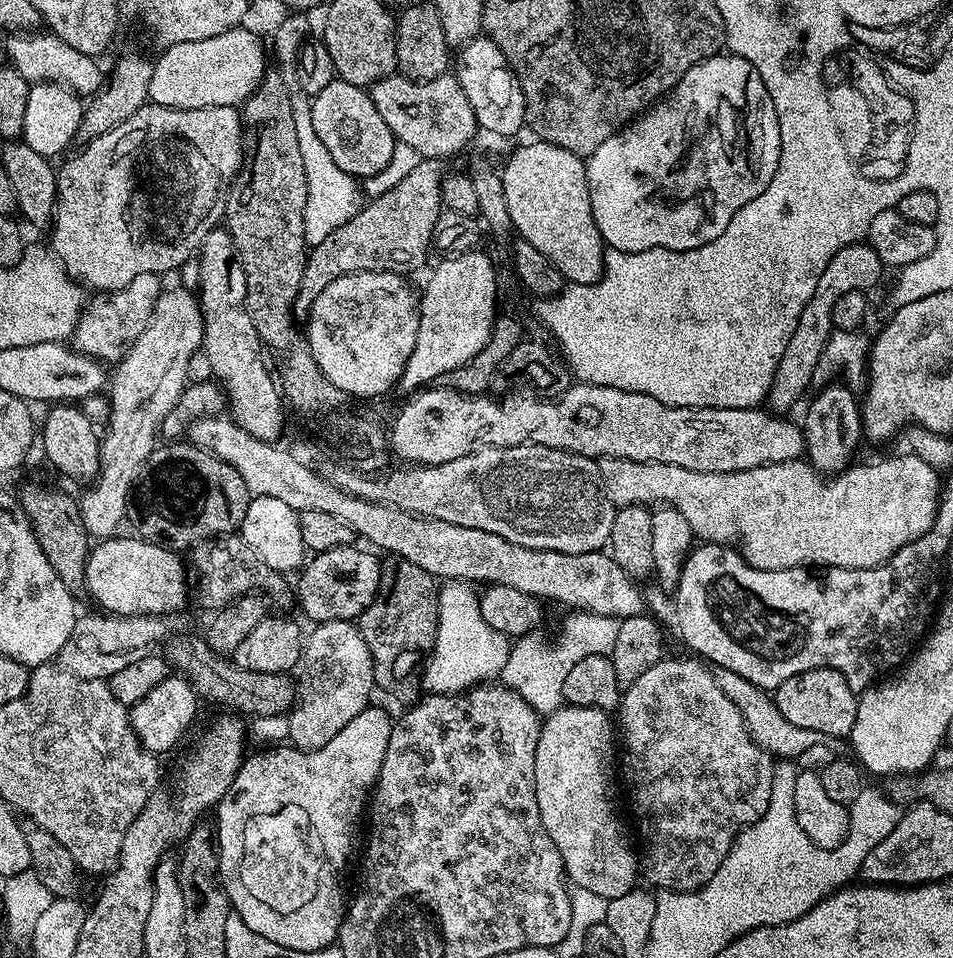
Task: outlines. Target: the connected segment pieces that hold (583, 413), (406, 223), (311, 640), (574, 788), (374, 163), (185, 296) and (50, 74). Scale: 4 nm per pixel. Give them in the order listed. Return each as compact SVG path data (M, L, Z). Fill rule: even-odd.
M583 382L573 383L568 389L561 394L561 396L555 398L541 398L536 394L528 394L532 396L504 396L501 400L491 400L491 395L481 394L479 396L467 396L464 392L455 392L453 388L438 388L435 386L425 387L423 390L417 391L415 395L411 397L412 400L396 417L392 420L392 433L387 433L386 440L390 445L390 452L397 456L400 462L407 462L409 465L416 466L427 466L430 464L441 464L442 462L454 462L454 458L462 458L466 454L475 452L478 446L487 446L490 448L509 448L510 446L518 446L519 444L537 444L538 446L550 446L554 450L566 450L567 452L573 452L574 454L582 454L583 456L590 456L593 458L603 458L605 456L613 456L614 458L626 458L627 460L633 460L634 462L650 462L651 464L669 464L670 466L682 466L682 470L694 470L695 472L705 472L706 474L722 474L723 472L737 472L738 470L754 470L758 466L763 464L773 464L774 462L786 462L787 460L798 460L805 455L804 451L804 433L799 423L791 424L788 418L785 418L780 414L773 414L768 410L761 410L759 407L754 408L670 408L668 405L658 402L658 398L650 398L650 394L638 394L637 392L631 392L630 390L618 390L617 388L611 388L610 386L602 386L601 384L586 384Z
M436 158L421 159L420 164L414 166L414 170L410 170L410 174L406 174L406 178L402 178L402 182L398 182L398 186L394 186L394 190L369 199L361 207L360 212L354 214L354 218L350 218L350 222L338 226L330 234L326 234L326 238L315 241L313 248L316 249L311 249L308 252L308 261L302 274L302 286L298 286L298 298L292 307L293 317L297 321L307 321L318 294L322 294L322 290L326 290L326 286L338 278L349 276L355 272L409 274L408 272L423 266L424 259L428 256L428 248L433 247L432 231L436 228L436 223L442 211L440 183L445 178L446 169L440 164L443 163Z
M331 620L325 624L316 624L312 633L307 633L304 651L300 654L298 665L298 699L291 712L287 713L287 743L293 748L301 748L303 752L318 750L343 730L353 718L358 718L364 708L369 707L368 700L374 693L372 678L372 659L370 650L362 638L359 627L351 620Z
M568 704L561 706L556 712L546 716L546 719L540 725L540 737L538 738L538 750L534 754L534 778L536 779L536 797L538 798L538 810L542 814L542 826L546 826L546 832L550 834L558 852L564 863L564 871L567 879L573 885L585 887L587 891L594 891L600 894L602 898L610 901L619 898L627 891L635 889L638 882L638 852L632 849L632 844L628 841L628 832L624 829L624 824L620 821L618 813L612 809L612 759L618 756L618 736L614 731L614 720L612 720L607 711L602 708L591 708L590 706L574 706Z
M337 78L330 82L330 86L326 86L326 90L311 97L311 101L314 131L318 133L318 138L322 138L326 150L330 150L330 158L334 158L334 162L338 162L338 166L342 170L346 170L346 174L363 178L378 174L386 167L390 162L390 154L394 154L394 146L398 141L393 136L390 126L386 126L386 122L382 122L382 114L378 114L371 95L365 89Z
M180 287L174 292L161 291L158 302L151 312L150 322L146 330L139 335L137 342L115 365L114 376L108 386L109 414L106 421L108 430L101 437L100 464L96 479L87 487L84 496L79 497L80 518L89 537L96 540L109 539L119 533L119 528L127 519L128 501L131 490L136 483L141 466L146 458L158 446L156 432L161 431L166 414L174 410L180 401L180 395L189 383L188 366L190 358L201 351L204 342L204 319L200 309L200 301L195 291L187 292L187 287Z
M32 30L12 34L7 37L4 48L8 51L7 63L22 74L30 82L45 84L61 84L64 88L76 93L81 98L91 97L99 92L105 83L105 73L100 73L97 59L82 54L82 50L74 50L74 46L66 46L62 38L47 34L42 30Z

